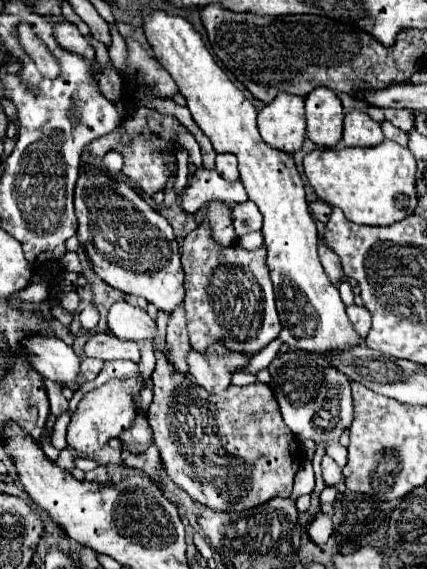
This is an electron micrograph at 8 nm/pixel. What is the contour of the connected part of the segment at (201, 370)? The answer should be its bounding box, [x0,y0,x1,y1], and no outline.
[186,344,252,394]

